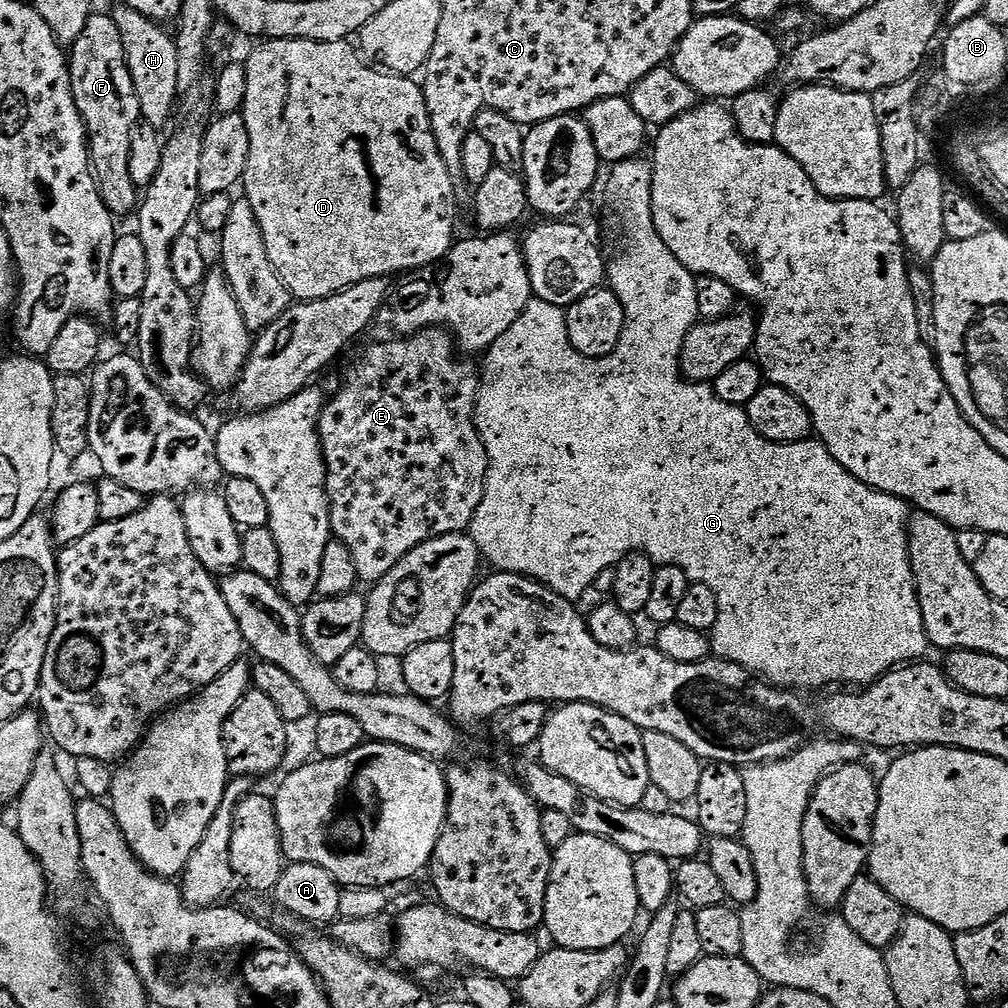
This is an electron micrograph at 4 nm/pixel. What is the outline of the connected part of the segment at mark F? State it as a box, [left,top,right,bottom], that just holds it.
[68,14,141,217]

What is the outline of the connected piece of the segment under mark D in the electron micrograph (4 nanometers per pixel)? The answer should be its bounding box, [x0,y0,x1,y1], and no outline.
[242,39,458,301]

